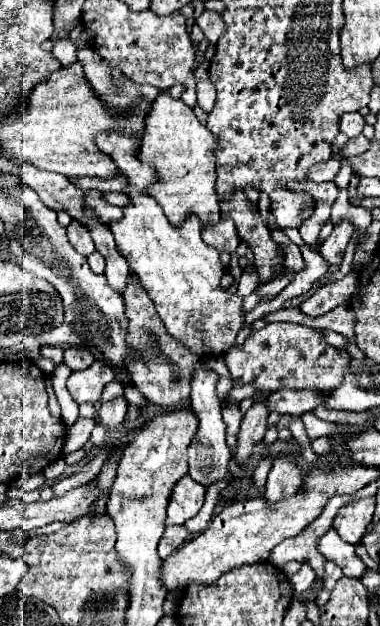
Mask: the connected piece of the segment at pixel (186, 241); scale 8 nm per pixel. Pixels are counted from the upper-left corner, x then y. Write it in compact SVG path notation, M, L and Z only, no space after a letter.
M100 133L96 137L98 149L114 159L118 173L128 181L124 193L128 195L130 203L122 209L122 219L108 225L114 233L116 247L140 279L174 339L200 357L208 357L212 351L226 353L234 345L244 323L242 297L228 295L224 289L220 289L220 279L224 275L220 253L202 241L200 219L190 215L180 227L174 227L166 219L156 199L148 195L148 187L160 177L152 163L142 163L138 159L140 141L140 135L120 133Z

